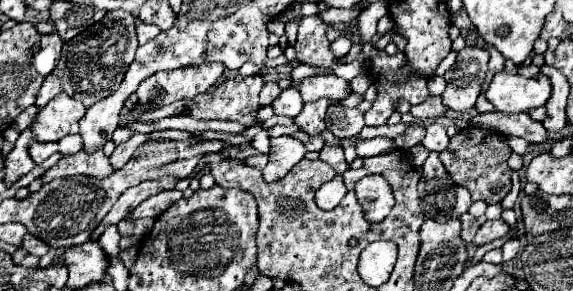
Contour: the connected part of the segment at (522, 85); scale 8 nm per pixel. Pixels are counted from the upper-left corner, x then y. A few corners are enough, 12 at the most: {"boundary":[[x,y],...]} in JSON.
{"boundary":[[500,72],[486,98],[496,112],[528,112],[544,106],[552,86],[534,78]]}

